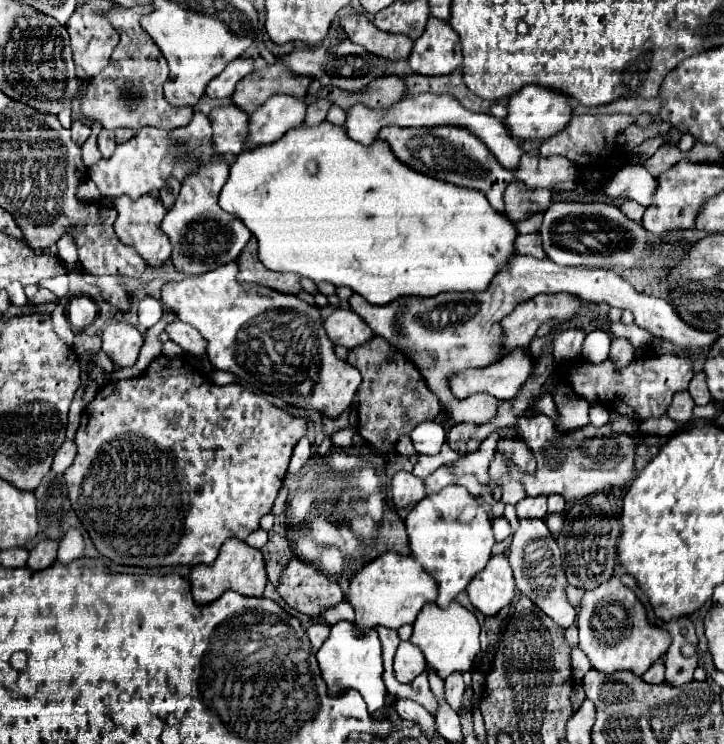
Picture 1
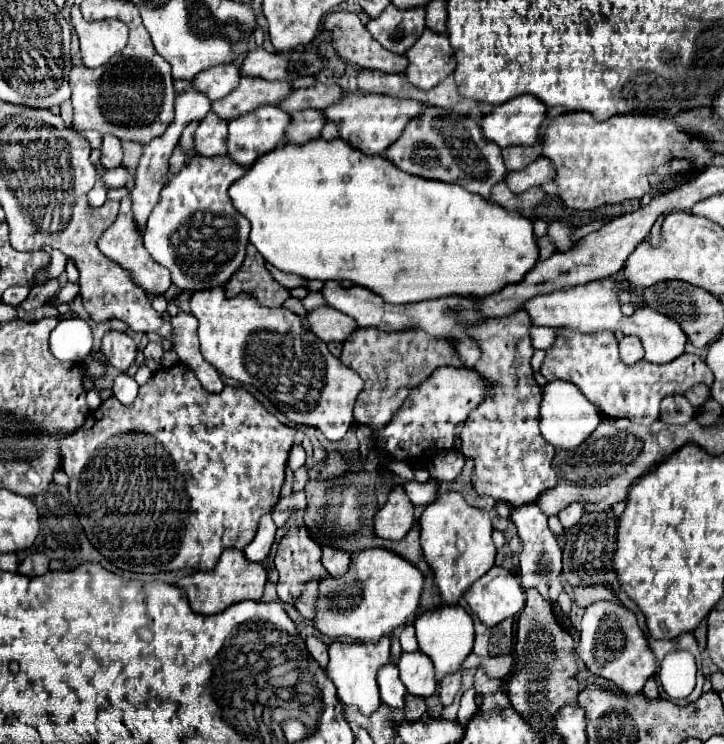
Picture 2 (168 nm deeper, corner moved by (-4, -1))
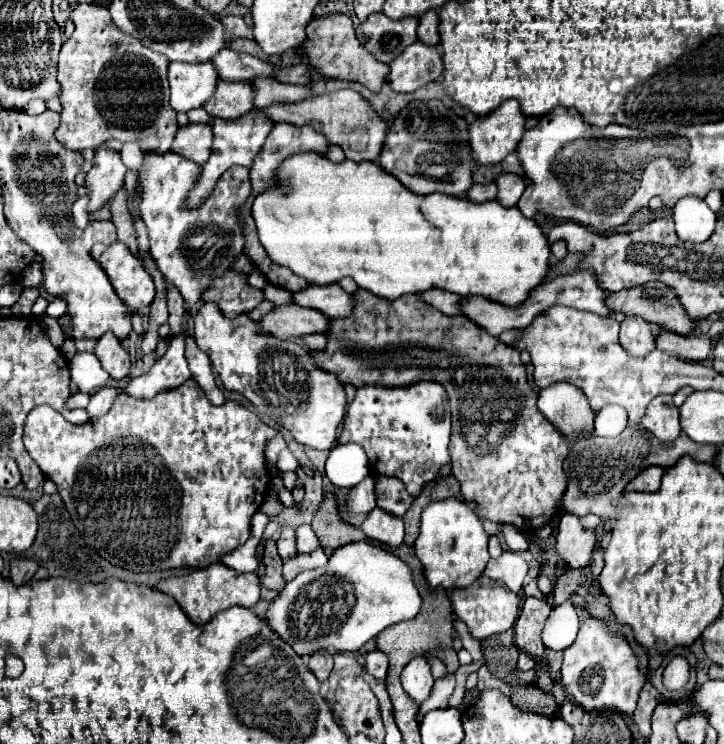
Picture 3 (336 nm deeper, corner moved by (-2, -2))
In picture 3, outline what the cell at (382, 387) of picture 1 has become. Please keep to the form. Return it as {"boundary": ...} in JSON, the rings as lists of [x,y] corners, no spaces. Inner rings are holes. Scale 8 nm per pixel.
{"boundary":[[[358,289],[354,293],[354,311],[350,317],[338,317],[338,319],[332,319],[330,321],[330,329],[326,331],[326,347],[324,351],[312,351],[312,357],[316,361],[316,367],[320,367],[322,371],[328,371],[328,373],[334,373],[340,383],[350,383],[354,387],[362,387],[362,385],[382,385],[382,387],[404,387],[404,385],[410,385],[410,383],[418,383],[420,379],[424,381],[436,381],[440,385],[444,385],[446,393],[448,393],[448,401],[450,401],[450,407],[452,407],[452,437],[450,437],[450,459],[452,459],[452,475],[456,477],[456,481],[460,483],[460,491],[462,491],[462,497],[464,501],[474,501],[478,505],[478,517],[484,521],[496,521],[496,523],[510,523],[514,525],[518,531],[522,533],[532,533],[536,531],[538,527],[544,527],[552,521],[552,517],[562,509],[560,501],[564,497],[564,491],[566,491],[566,475],[562,471],[562,463],[568,455],[568,441],[566,437],[556,429],[552,427],[552,423],[548,423],[548,419],[544,419],[544,415],[540,413],[538,405],[536,405],[536,399],[538,399],[538,393],[532,391],[532,387],[528,385],[526,381],[526,369],[520,361],[520,351],[500,343],[496,337],[488,335],[484,329],[480,329],[476,323],[468,321],[464,315],[444,315],[440,311],[436,311],[434,307],[428,307],[428,303],[424,303],[420,299],[420,295],[402,295],[400,299],[396,301],[384,301],[384,299],[376,299],[376,295],[372,295],[370,291],[362,291]],[[496,389],[496,391],[494,391]],[[484,413],[488,413],[484,417]],[[488,427],[490,429],[500,429],[500,435],[488,435]],[[476,431],[476,439],[480,439],[478,443],[474,443],[472,447],[472,433]]]}

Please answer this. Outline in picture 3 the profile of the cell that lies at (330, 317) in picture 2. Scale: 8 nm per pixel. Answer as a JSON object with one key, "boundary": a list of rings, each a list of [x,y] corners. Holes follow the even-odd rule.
{"boundary":[[[280,305],[274,307],[260,319],[260,333],[274,335],[276,339],[292,339],[308,333],[326,333],[330,319],[320,315],[318,311],[296,307],[296,305]]]}

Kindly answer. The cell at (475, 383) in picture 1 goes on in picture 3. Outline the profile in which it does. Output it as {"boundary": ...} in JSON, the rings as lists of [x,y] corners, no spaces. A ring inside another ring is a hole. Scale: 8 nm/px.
{"boundary":[[[434,381],[408,387],[360,387],[344,417],[338,443],[358,443],[366,451],[374,475],[396,477],[412,497],[418,497],[430,481],[450,475],[450,407],[444,387]]]}

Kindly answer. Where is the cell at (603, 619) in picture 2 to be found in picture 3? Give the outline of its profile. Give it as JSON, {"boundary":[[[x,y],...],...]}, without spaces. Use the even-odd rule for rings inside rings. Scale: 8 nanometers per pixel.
{"boundary":[[[586,619],[580,625],[574,645],[564,651],[560,683],[568,697],[586,711],[614,709],[630,717],[636,709],[638,693],[644,687],[644,681],[646,679],[638,669],[638,659],[626,639],[610,635],[606,625],[598,619]]]}

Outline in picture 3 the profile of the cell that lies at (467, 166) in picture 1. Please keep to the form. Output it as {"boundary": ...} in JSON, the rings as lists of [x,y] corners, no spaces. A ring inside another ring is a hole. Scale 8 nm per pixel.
{"boundary":[[[412,101],[394,119],[390,119],[378,165],[412,193],[466,197],[466,191],[472,187],[472,171],[476,167],[466,135],[466,121],[454,115],[442,101]],[[428,113],[434,113],[434,117]]]}

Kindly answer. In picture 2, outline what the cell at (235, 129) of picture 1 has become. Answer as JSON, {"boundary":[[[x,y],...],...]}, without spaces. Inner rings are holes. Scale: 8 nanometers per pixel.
{"boundary":[[[210,112],[198,128],[198,134],[194,138],[196,152],[202,156],[218,156],[226,154],[226,136],[228,136],[228,122],[214,116]]]}

